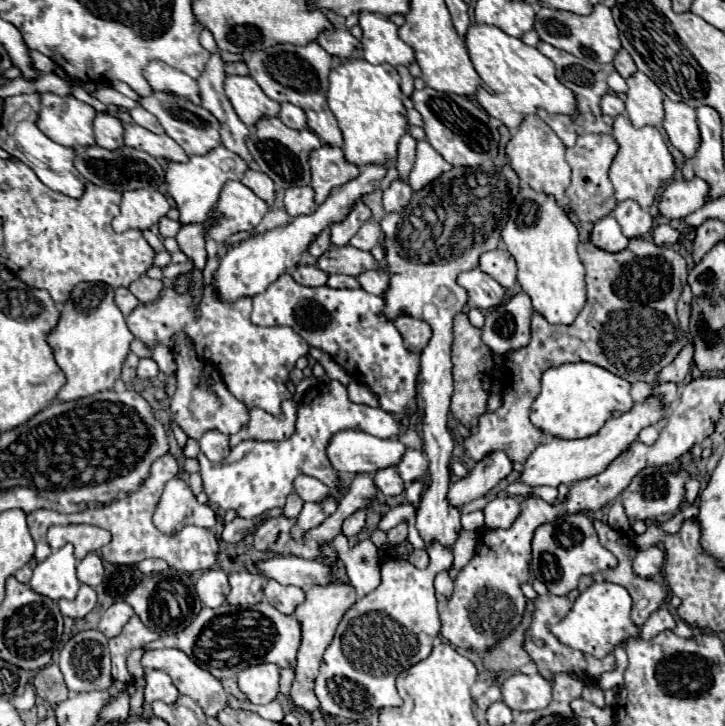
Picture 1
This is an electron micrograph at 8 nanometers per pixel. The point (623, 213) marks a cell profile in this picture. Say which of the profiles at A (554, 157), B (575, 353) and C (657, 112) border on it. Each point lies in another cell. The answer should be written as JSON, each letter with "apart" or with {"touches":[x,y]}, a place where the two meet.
{"A":"apart","B":{"touches":[638,237]},"C":"apart"}

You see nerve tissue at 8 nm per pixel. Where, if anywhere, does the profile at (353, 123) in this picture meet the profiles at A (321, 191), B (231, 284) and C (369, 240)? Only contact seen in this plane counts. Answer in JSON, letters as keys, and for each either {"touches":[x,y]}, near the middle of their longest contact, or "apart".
{"A":{"touches":[348,160]},"B":{"touches":[373,163]},"C":"apart"}

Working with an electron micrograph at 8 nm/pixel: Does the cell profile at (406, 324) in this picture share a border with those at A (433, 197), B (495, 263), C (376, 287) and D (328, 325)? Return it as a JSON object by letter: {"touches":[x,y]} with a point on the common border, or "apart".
{"A":{"touches":[421,320]},"B":"apart","C":"apart","D":{"touches":[402,339]}}

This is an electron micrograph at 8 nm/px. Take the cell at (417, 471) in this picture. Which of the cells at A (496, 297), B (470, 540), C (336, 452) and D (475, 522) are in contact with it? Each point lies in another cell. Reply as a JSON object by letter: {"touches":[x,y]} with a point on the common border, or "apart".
{"A":"apart","B":"apart","C":{"touches":[401,458]},"D":"apart"}

